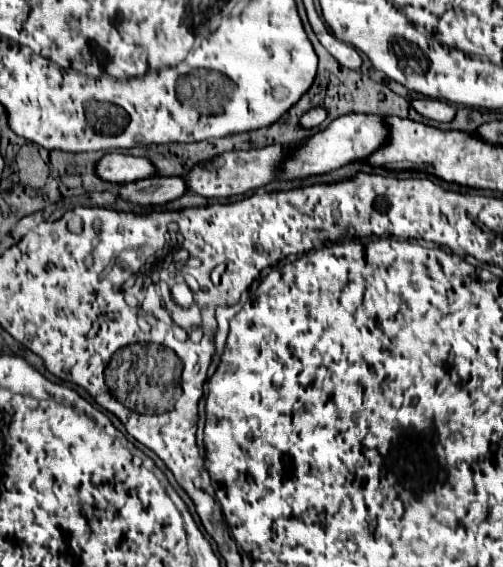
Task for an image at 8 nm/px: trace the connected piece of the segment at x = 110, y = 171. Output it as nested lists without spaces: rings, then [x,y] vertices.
[[[107,153],[97,161],[95,173],[103,181],[111,181],[119,185],[127,181],[147,179],[147,177],[153,177],[153,165],[149,165],[147,161],[149,159],[123,155],[123,153]]]

